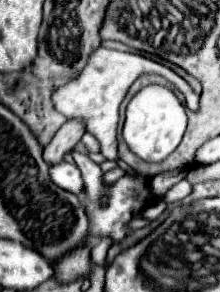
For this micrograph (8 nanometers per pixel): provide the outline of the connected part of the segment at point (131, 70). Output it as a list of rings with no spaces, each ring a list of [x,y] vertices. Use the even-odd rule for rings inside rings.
[[[100,46],[92,56],[90,62],[84,66],[82,74],[78,78],[74,78],[74,82],[68,82],[66,86],[58,88],[54,92],[54,106],[58,112],[62,112],[66,118],[82,118],[86,122],[86,130],[100,142],[100,154],[106,160],[116,160],[116,124],[118,124],[118,108],[120,102],[124,100],[128,88],[132,86],[132,82],[146,74],[146,72],[154,72],[164,76],[166,80],[170,80],[186,98],[186,106],[190,110],[198,108],[198,100],[200,96],[190,88],[190,84],[180,78],[174,70],[170,70],[164,64],[158,64],[146,56],[140,54],[132,54],[132,52],[118,52],[118,50],[108,50],[104,46]]]

